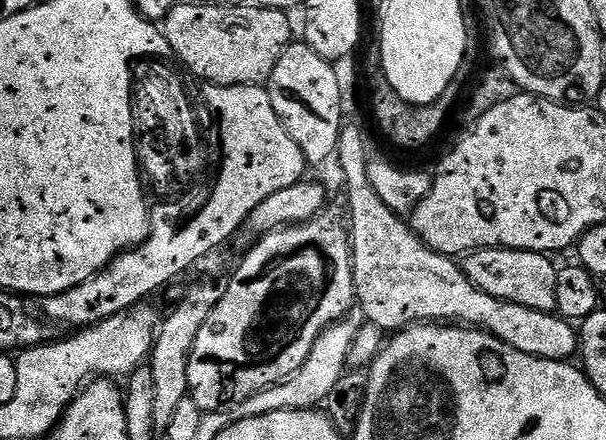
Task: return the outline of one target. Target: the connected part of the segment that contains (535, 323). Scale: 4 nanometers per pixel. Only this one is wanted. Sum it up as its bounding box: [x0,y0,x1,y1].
[335,125,579,362]

